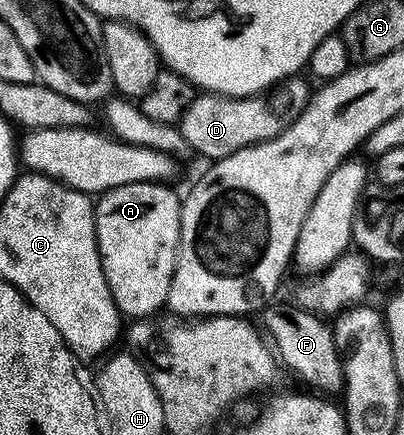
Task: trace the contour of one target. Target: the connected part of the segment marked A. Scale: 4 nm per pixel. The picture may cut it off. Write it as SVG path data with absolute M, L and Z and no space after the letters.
M131 183L103 192L95 204L96 244L110 293L121 316L132 321L144 321L147 315L163 308L168 301L170 281L176 268L176 254L180 248L181 196L164 183Z

